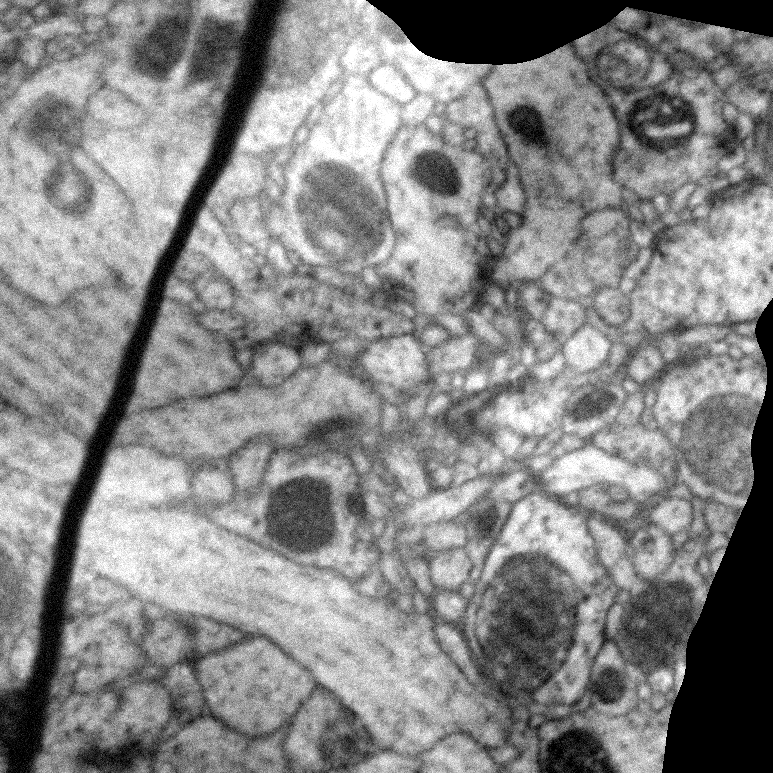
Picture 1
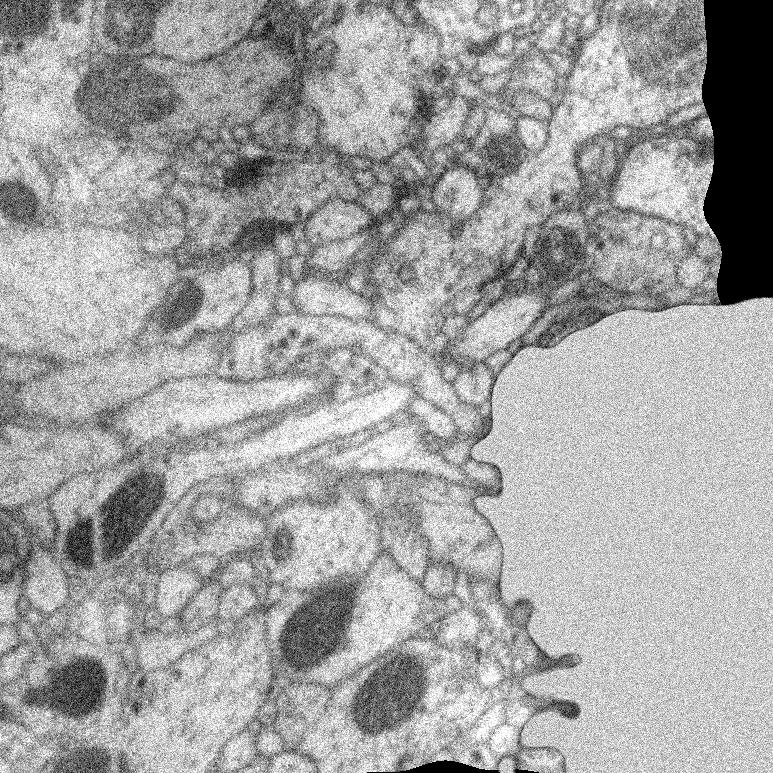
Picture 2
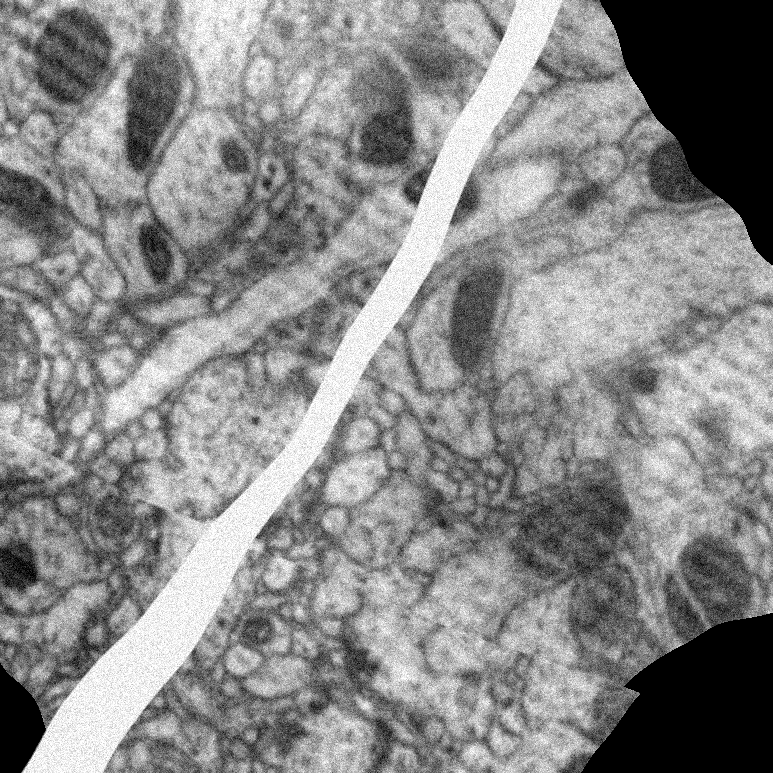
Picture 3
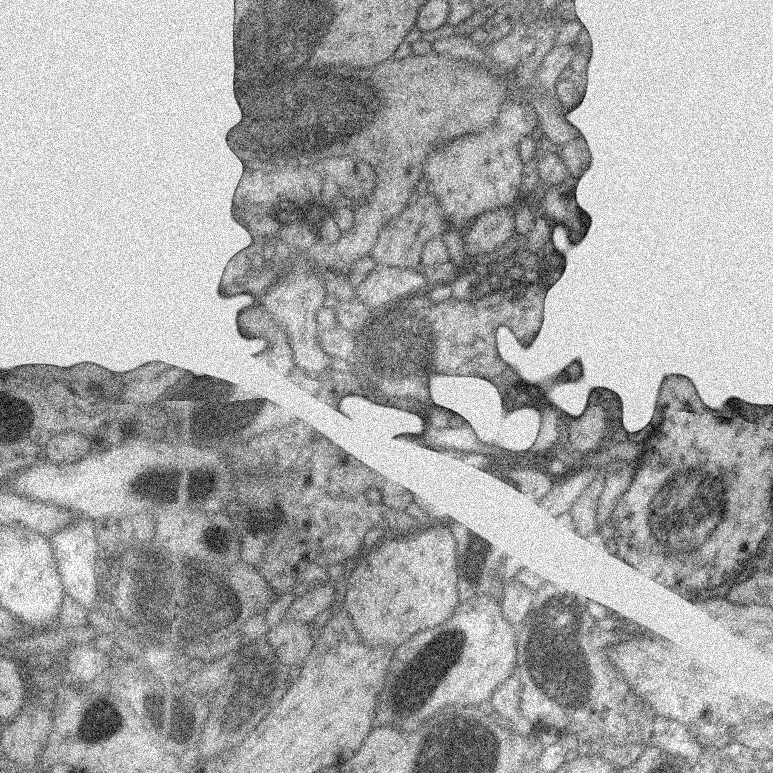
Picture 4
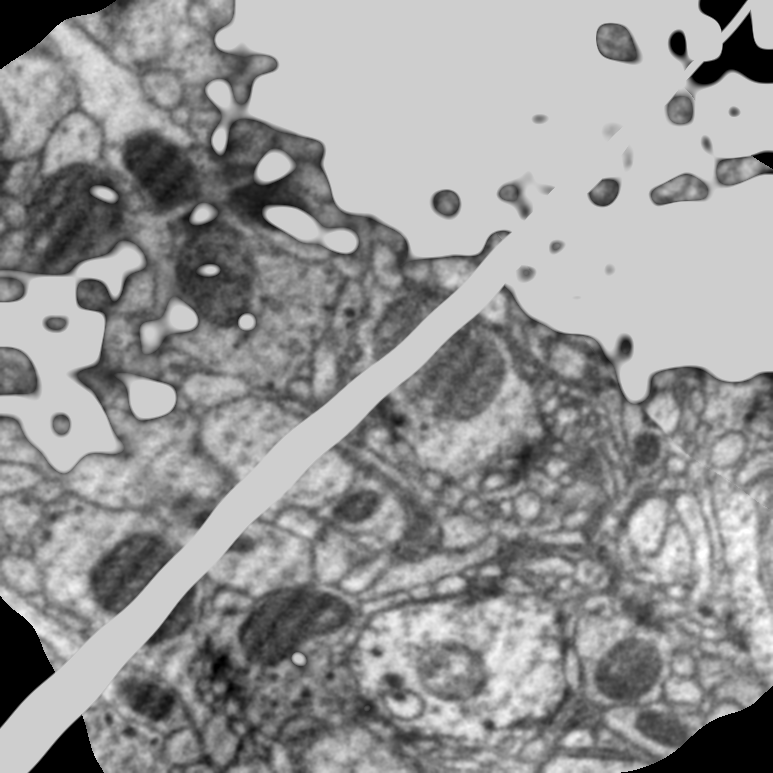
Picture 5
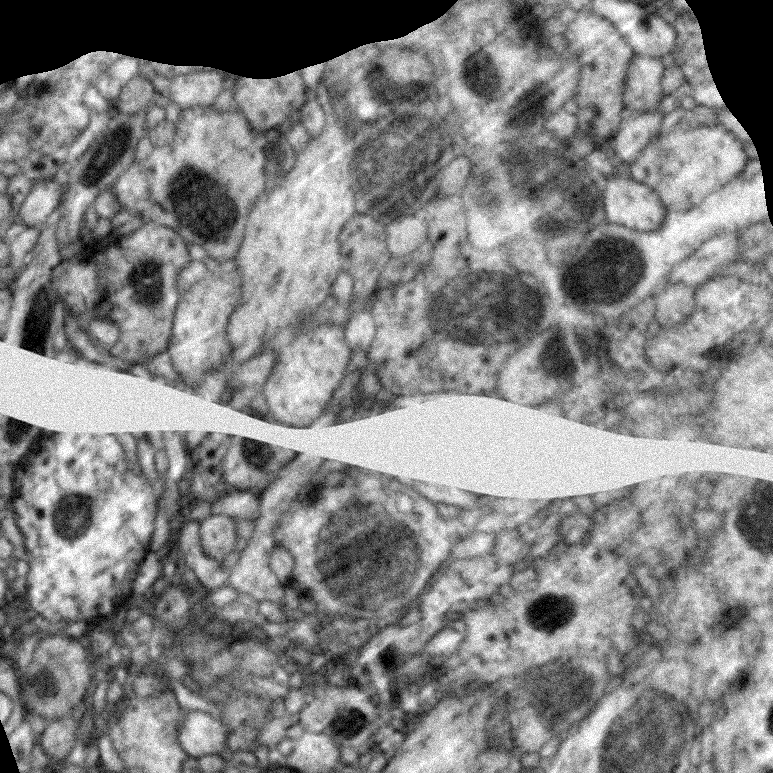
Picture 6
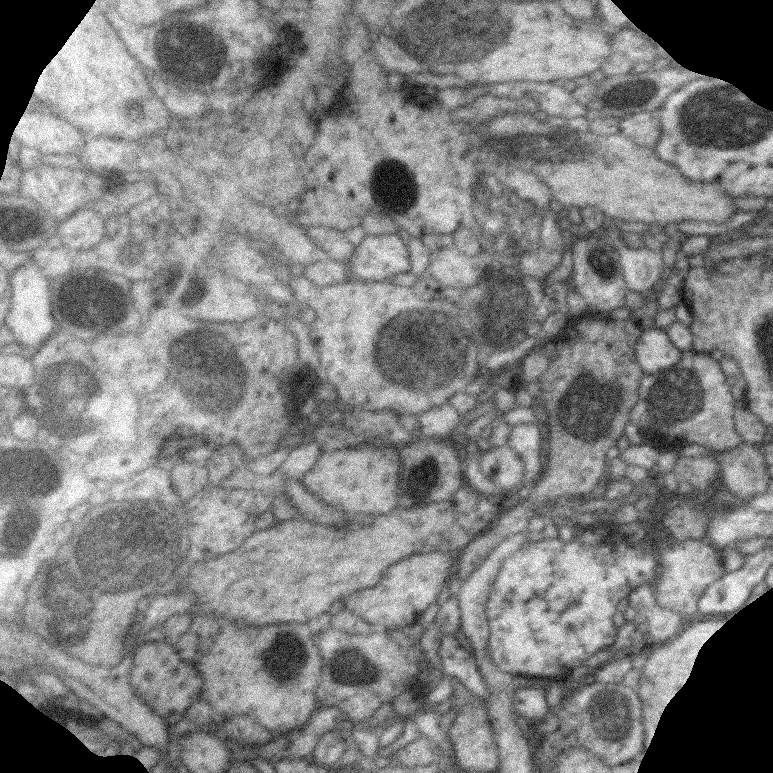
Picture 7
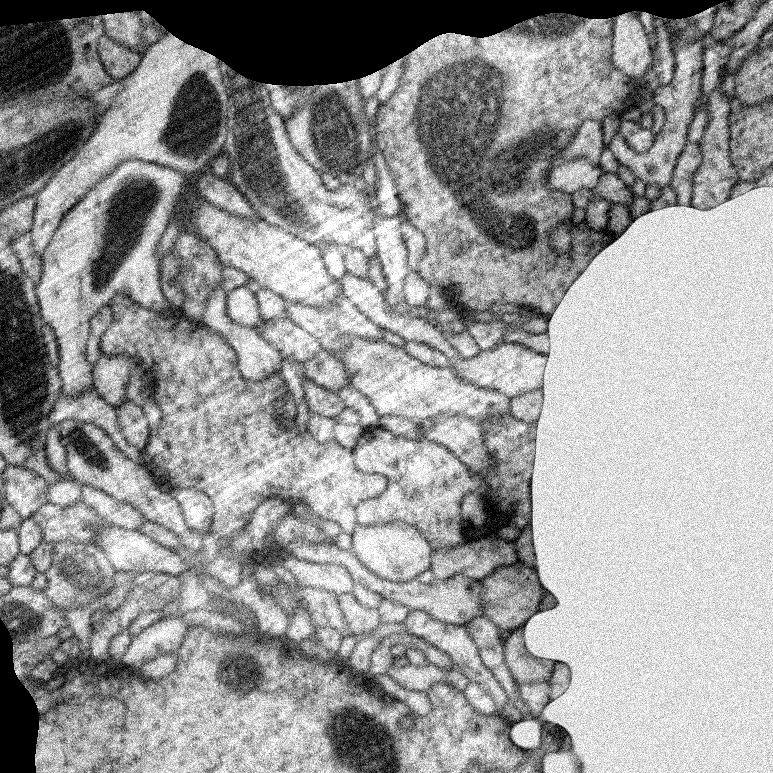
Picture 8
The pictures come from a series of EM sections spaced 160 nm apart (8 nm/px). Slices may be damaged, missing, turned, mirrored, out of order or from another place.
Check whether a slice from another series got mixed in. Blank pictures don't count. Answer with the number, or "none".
8

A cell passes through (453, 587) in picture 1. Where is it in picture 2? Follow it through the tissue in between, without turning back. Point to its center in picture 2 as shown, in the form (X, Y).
(473, 386)

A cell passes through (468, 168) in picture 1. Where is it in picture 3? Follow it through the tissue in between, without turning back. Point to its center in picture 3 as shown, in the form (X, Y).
(381, 638)

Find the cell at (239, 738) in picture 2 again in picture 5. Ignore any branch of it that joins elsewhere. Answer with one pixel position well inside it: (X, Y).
(7, 480)

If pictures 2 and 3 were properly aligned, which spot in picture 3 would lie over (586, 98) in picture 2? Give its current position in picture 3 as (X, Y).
(198, 713)

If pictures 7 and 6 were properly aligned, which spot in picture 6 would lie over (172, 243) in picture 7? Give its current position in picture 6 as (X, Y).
(612, 374)

